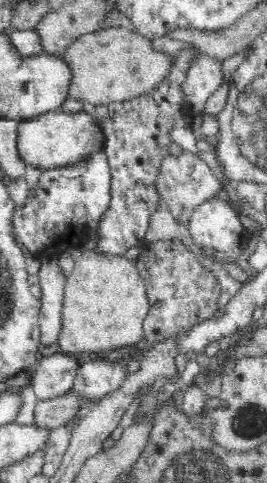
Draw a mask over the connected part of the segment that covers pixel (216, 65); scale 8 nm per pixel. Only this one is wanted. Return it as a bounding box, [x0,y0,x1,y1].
[180,53,225,114]

